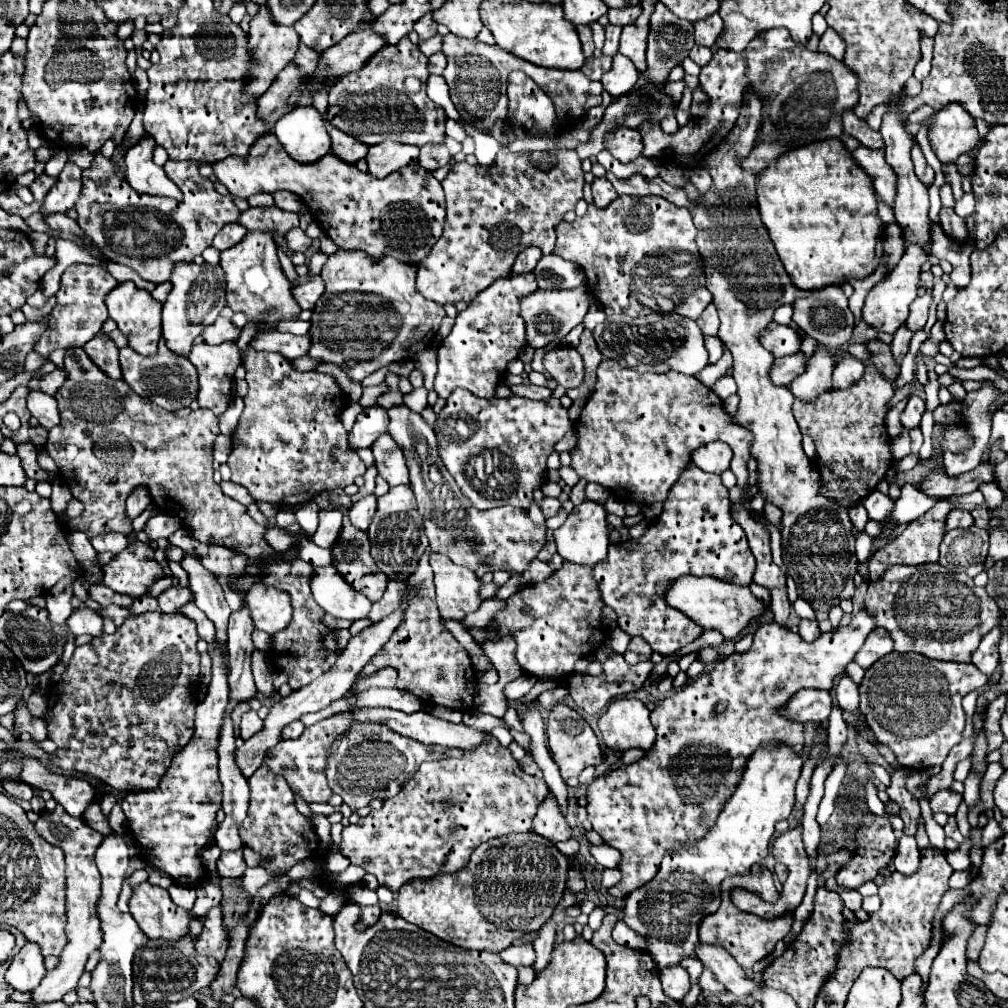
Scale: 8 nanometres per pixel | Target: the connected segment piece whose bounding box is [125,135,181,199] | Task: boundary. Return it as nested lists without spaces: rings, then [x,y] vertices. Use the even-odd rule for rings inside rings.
[[[145,135],[139,139],[137,145],[133,145],[125,153],[127,181],[139,193],[165,195],[165,197],[181,199],[181,189],[167,177],[163,167],[153,163],[155,147],[157,147],[155,139],[151,135]]]

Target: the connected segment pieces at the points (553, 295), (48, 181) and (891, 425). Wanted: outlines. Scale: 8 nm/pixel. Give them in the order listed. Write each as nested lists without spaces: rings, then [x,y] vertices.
[[[579,287],[579,289],[563,289],[563,291],[545,291],[545,289],[537,289],[525,297],[521,297],[521,317],[525,321],[527,327],[527,343],[529,347],[537,349],[537,347],[545,347],[547,343],[555,341],[561,343],[561,339],[573,329],[577,327],[583,317],[589,311],[593,297],[591,293],[587,293],[587,287]]]
[[[45,173],[37,175],[35,181],[29,185],[29,189],[31,189],[35,201],[43,201],[45,195],[49,193],[49,189],[53,187],[53,183],[55,183],[55,177],[49,177],[49,175],[45,175]]]
[[[903,399],[903,401],[899,401],[895,407],[891,407],[891,411],[887,413],[887,433],[891,433],[893,435],[893,439],[895,437],[899,437],[901,435],[901,431],[903,431],[903,425],[901,425],[901,413],[903,413],[903,409],[905,409],[905,403],[907,403],[907,399]]]

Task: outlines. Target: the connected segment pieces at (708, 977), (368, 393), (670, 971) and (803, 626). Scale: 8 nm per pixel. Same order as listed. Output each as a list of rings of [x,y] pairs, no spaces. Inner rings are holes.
[[[703,971],[703,975],[701,975],[701,979],[699,979],[699,985],[703,985],[701,989],[703,991],[707,991],[707,993],[723,993],[725,989],[723,989],[723,985],[719,985],[719,981],[715,981],[715,977],[711,975],[711,971]]]
[[[382,382],[378,386],[371,386],[364,388],[363,394],[360,398],[360,405],[363,407],[363,409],[372,407],[375,405],[377,398],[385,393],[387,391],[387,385],[385,382]]]
[[[679,965],[665,967],[661,971],[661,983],[663,983],[663,991],[667,993],[667,997],[675,1001],[681,1001],[689,993],[689,987],[691,987],[689,973]]]
[[[801,619],[801,623],[799,623],[799,635],[801,635],[803,641],[809,641],[811,643],[811,641],[815,641],[821,635],[821,631],[819,631],[817,623],[807,621],[807,619]]]

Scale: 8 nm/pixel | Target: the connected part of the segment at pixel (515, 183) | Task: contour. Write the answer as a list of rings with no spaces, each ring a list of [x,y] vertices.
[[[501,145],[501,149],[503,149],[501,155],[497,155],[495,163],[489,165],[489,167],[483,167],[483,165],[469,165],[469,163],[455,163],[455,165],[451,167],[449,175],[447,175],[447,177],[443,179],[443,183],[441,183],[443,189],[445,189],[445,199],[447,199],[447,219],[445,219],[445,229],[443,229],[443,235],[439,237],[439,241],[437,241],[437,243],[433,245],[433,249],[429,251],[429,255],[425,257],[425,261],[419,263],[419,273],[417,273],[417,291],[419,291],[423,297],[427,297],[427,299],[431,299],[431,301],[435,301],[435,303],[445,305],[445,303],[457,303],[457,301],[465,301],[465,303],[473,301],[473,299],[477,297],[479,291],[487,289],[487,287],[489,287],[491,283],[495,283],[497,279],[509,277],[517,253],[519,253],[521,249],[529,247],[529,245],[539,247],[543,253],[551,253],[551,251],[553,251],[553,245],[555,245],[555,225],[563,219],[563,215],[565,215],[567,211],[573,211],[575,205],[577,205],[577,201],[583,197],[583,185],[585,185],[585,181],[583,181],[581,161],[579,161],[575,149],[549,149],[549,151],[545,151],[549,157],[555,159],[555,165],[553,165],[551,171],[541,171],[541,169],[537,169],[537,167],[529,161],[531,151],[511,153],[507,145]]]

